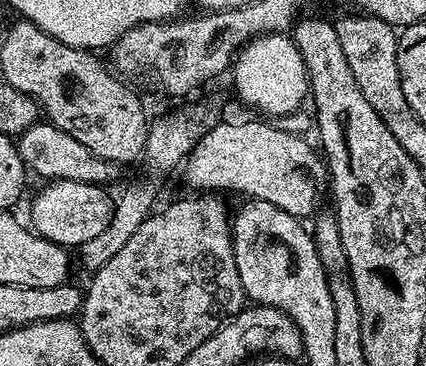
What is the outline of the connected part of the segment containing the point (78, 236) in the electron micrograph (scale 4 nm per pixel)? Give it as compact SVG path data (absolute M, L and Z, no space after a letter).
M56 179L43 185L31 203L30 226L35 234L60 243L68 249L78 249L98 234L105 233L112 216L113 199L107 196L98 183L78 183L68 179Z

